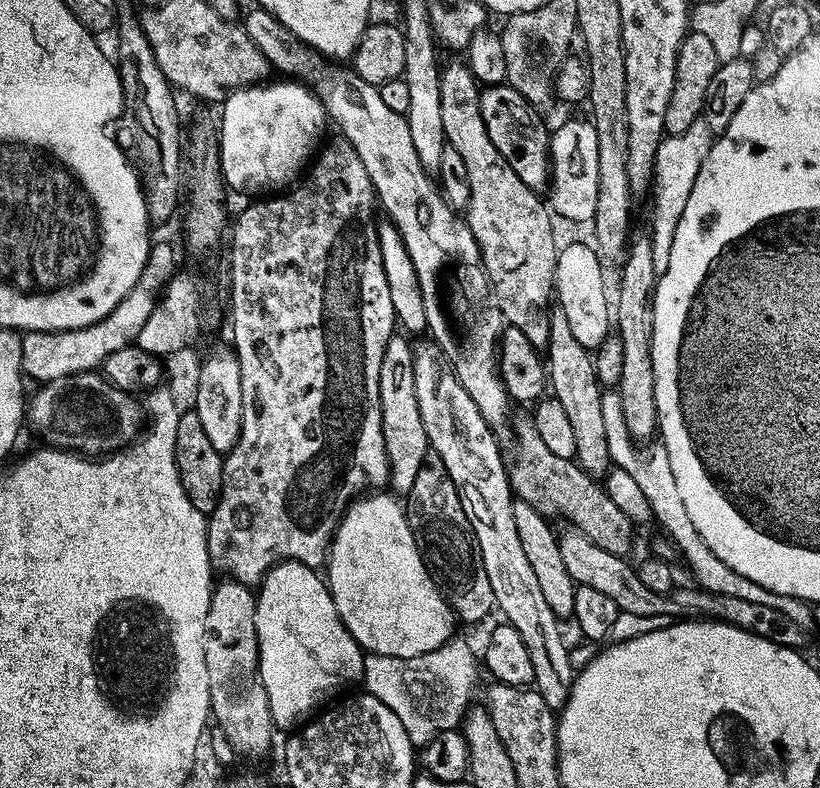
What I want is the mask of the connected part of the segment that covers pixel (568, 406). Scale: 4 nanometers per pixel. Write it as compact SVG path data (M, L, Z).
M562 314L552 320L552 338L549 354L552 358L550 378L554 398L561 402L562 408L573 427L574 440L577 443L577 463L588 476L603 479L611 469L608 440L604 427L602 397L603 389L596 374L595 361L591 353L574 338L571 326Z

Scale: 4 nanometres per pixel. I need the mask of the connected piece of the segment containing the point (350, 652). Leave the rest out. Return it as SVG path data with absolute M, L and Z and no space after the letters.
M281 561L269 570L260 590L270 596L261 597L257 605L260 678L269 696L273 725L278 730L294 732L307 725L315 715L313 712L321 711L323 704L342 688L363 679L366 656L341 620L328 584L315 569L298 562Z

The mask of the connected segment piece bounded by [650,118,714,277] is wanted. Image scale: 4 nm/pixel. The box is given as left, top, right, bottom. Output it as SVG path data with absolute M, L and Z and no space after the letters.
M701 118L687 132L677 136L669 135L660 143L656 155L656 179L654 181L654 200L656 196L656 214L652 222L650 237L654 250L654 270L657 277L664 276L670 270L670 250L674 250L674 234L678 234L678 222L686 214L686 205L690 194L694 194L694 182L702 174L702 166L710 154L714 143L714 134L707 120Z

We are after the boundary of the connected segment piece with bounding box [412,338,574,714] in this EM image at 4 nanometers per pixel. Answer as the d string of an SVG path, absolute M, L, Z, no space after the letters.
M430 338L416 342L413 345L413 364L416 378L416 394L420 414L424 422L429 447L436 452L450 478L461 491L462 504L465 508L469 529L478 538L480 550L482 550L484 566L490 579L496 608L499 613L504 614L503 619L511 624L512 628L518 630L522 637L522 642L526 645L526 650L530 653L530 660L533 663L535 672L535 689L546 702L547 706L554 714L562 712L568 701L571 692L569 680L573 677L570 656L564 644L564 638L560 630L558 617L554 614L550 606L546 604L543 597L542 586L535 577L534 570L531 569L530 562L527 561L526 550L522 547L522 540L518 536L516 521L514 519L514 493L512 491L511 480L508 477L508 466L506 458L500 452L498 442L494 436L495 431L489 426L479 411L476 402L462 388L458 380L453 376L447 360L441 348Z

